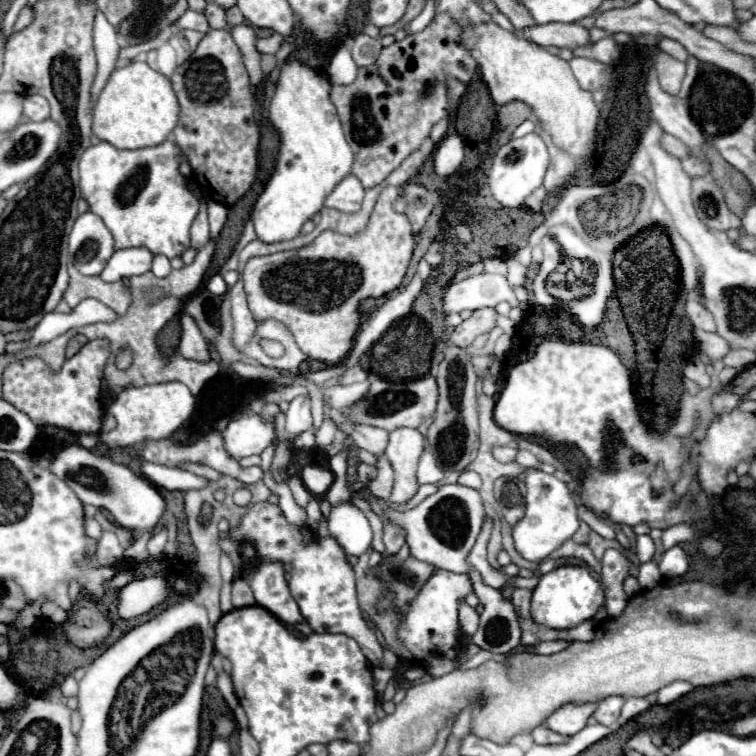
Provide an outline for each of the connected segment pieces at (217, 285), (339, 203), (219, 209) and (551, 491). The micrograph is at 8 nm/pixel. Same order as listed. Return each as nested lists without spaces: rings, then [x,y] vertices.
[[[216,274],[216,276],[212,276],[210,282],[208,282],[208,290],[210,290],[214,296],[224,296],[224,292],[228,290],[228,286],[226,286],[226,282],[222,280],[222,276]]]
[[[348,174],[342,182],[336,184],[332,194],[328,194],[328,198],[324,200],[324,206],[336,208],[340,212],[358,212],[362,198],[364,198],[362,184],[358,182],[356,176]]]
[[[210,200],[208,202],[208,220],[210,220],[210,236],[216,238],[220,234],[220,228],[224,226],[228,218],[228,208],[220,202]]]
[[[526,470],[526,514],[520,522],[512,526],[512,540],[518,554],[530,562],[542,562],[554,550],[558,550],[572,534],[578,530],[578,512],[576,502],[568,490],[568,486],[558,480],[554,474],[546,474],[542,470]]]

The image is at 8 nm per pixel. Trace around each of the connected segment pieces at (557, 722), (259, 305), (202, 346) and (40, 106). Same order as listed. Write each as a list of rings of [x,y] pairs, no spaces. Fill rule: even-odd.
[[[568,702],[568,706],[560,706],[560,710],[554,710],[550,714],[550,718],[546,720],[546,726],[562,736],[572,736],[572,734],[578,734],[588,718],[594,714],[598,702],[586,702],[586,704],[572,704]]]
[[[386,186],[374,206],[368,226],[354,236],[344,236],[344,234],[326,230],[310,246],[304,246],[300,250],[252,258],[242,272],[242,280],[244,280],[250,312],[254,314],[256,322],[268,320],[268,318],[280,320],[292,330],[300,350],[304,350],[312,360],[326,362],[328,366],[342,364],[352,350],[354,336],[360,326],[360,316],[362,316],[360,304],[366,298],[378,298],[396,290],[412,258],[414,232],[410,228],[408,218],[404,214],[394,212],[392,204],[396,196],[398,196],[398,188]]]
[[[182,314],[182,336],[180,336],[180,354],[186,360],[194,362],[208,362],[210,360],[210,348],[206,338],[200,334],[196,322],[192,316]]]
[[[38,94],[36,96],[28,96],[24,100],[24,116],[28,120],[34,120],[34,122],[40,122],[40,120],[48,118],[50,116],[50,106],[48,106],[46,98],[42,98]]]

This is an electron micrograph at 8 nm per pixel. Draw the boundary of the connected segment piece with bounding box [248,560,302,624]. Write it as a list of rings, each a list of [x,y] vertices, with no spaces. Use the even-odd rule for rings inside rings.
[[[262,560],[254,574],[248,580],[256,604],[262,608],[270,610],[276,618],[280,618],[286,624],[296,624],[302,622],[302,614],[298,610],[296,600],[292,598],[286,582],[286,572],[282,562],[272,562],[272,560]]]

